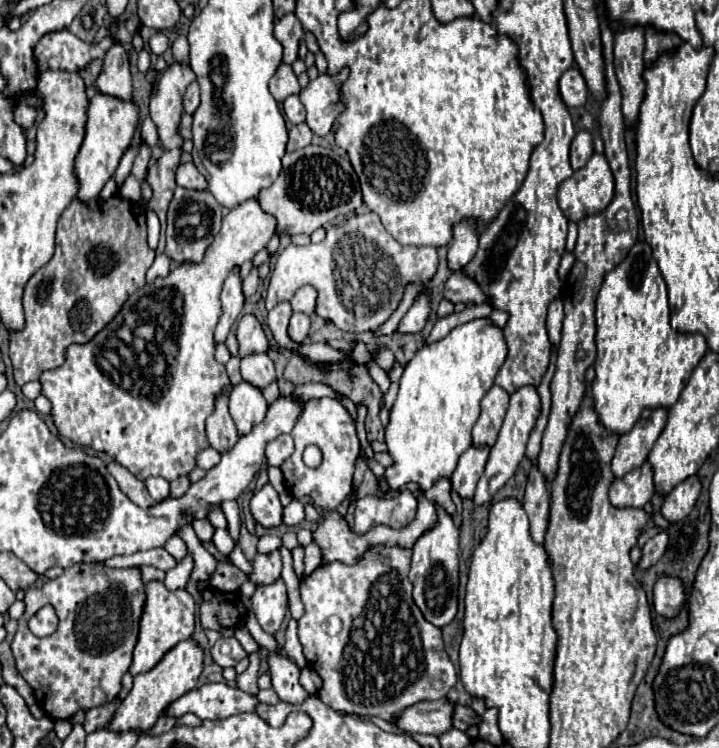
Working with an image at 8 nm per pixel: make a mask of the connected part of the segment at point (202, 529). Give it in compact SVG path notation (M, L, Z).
M207 518L203 520L194 520L192 527L194 527L194 531L196 535L198 535L198 539L200 539L200 541L204 541L204 543L212 541L212 537L214 537L214 531L216 531L216 529L212 527L212 524Z

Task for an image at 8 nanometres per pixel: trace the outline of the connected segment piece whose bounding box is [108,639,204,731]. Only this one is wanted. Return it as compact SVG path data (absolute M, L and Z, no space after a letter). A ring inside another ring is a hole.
M196 639L180 641L176 647L172 647L172 651L168 651L160 659L160 663L154 669L134 677L132 691L122 701L120 709L116 711L116 715L114 715L114 719L112 719L112 723L108 727L114 729L114 731L124 731L124 729L148 731L172 701L176 701L178 697L182 697L184 693L188 693L190 689L196 687L198 677L200 677L200 673L204 669L202 659L204 659L204 651L202 651L202 647L198 645Z

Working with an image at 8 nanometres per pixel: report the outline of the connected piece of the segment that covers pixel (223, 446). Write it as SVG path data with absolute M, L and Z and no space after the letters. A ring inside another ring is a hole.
M226 387L226 391L218 397L216 409L214 409L212 417L208 417L208 423L206 423L208 441L218 453L230 451L238 441L234 421L232 421L230 413L228 413L228 391L230 391L230 387Z

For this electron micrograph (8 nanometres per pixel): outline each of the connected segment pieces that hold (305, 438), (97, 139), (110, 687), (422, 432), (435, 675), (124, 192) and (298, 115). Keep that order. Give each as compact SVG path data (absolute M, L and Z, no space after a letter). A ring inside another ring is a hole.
M310 399L304 405L304 413L298 419L296 427L292 429L292 437L296 443L296 451L290 459L282 463L282 473L284 473L284 483L292 497L310 497L314 507L320 509L330 509L334 511L352 491L352 475L356 469L356 459L360 455L360 439L356 435L356 425L352 415L344 409L340 401L332 399ZM306 445L318 445L324 461L316 469L308 469L302 463L302 451Z
M96 93L90 99L86 137L84 137L84 143L76 157L76 177L80 183L80 191L78 191L80 201L84 201L90 207L96 205L96 197L98 197L100 189L114 175L122 155L126 153L126 149L136 133L136 127L138 127L138 105L134 101L124 101L124 99L116 99L112 95L100 95L100 93Z
M78 563L78 565L72 565L72 567L68 567L60 577L56 577L56 579L46 579L44 585L26 589L24 605L26 605L26 611L24 611L24 615L18 619L18 631L16 631L16 637L14 637L14 641L12 641L12 653L14 653L14 659L16 659L16 669L18 669L20 675L26 679L26 683L32 687L38 705L44 709L44 713L46 713L48 717L52 717L54 721L68 721L68 719L72 719L78 711L90 711L92 707L106 705L106 703L110 703L114 697L118 697L118 693L120 693L120 679L122 679L122 675L128 671L128 667L130 667L130 663L132 663L132 649L134 649L136 639L138 639L138 621L140 621L142 605L144 605L144 587L142 587L140 571L138 571L136 567L130 567L130 569L108 569L108 567L100 565L100 563ZM44 605L52 605L52 607L54 607L54 611L56 611L56 615L58 615L58 629L56 629L50 637L36 637L36 635L30 633L30 629L28 629L28 619L30 619L36 611L40 611Z
M480 317L454 327L444 339L424 345L408 361L400 377L400 389L390 413L390 423L386 427L386 445L394 465L386 469L390 491L384 497L398 495L398 491L410 481L418 483L426 491L436 479L448 479L454 473L458 457L472 445L472 427L480 415L480 401L494 385L494 377L506 357L508 345L504 343L502 329L488 317Z
M374 545L366 549L356 563L324 563L300 583L304 617L298 621L298 637L308 665L324 681L318 697L328 707L392 721L410 705L446 697L456 685L458 675L448 659L448 653L444 651L442 629L428 623L412 599L412 583L408 579L410 559L410 547Z
M129 175L121 187L119 187L118 194L127 200L138 202L141 196L141 188L139 182L135 177Z
M290 95L286 101L284 101L284 113L286 117L296 125L296 123L302 123L306 119L306 111L304 111L304 105L300 101L298 95Z

